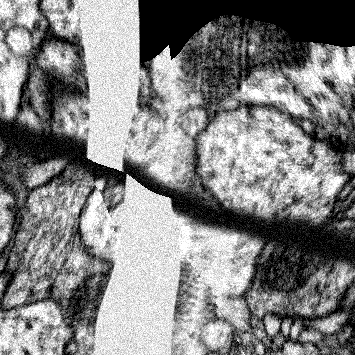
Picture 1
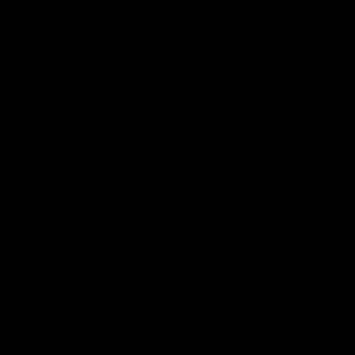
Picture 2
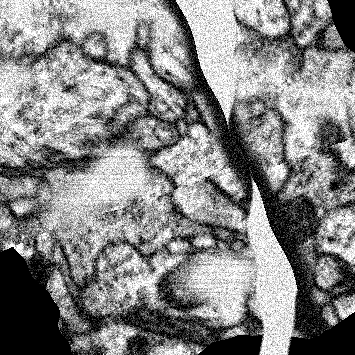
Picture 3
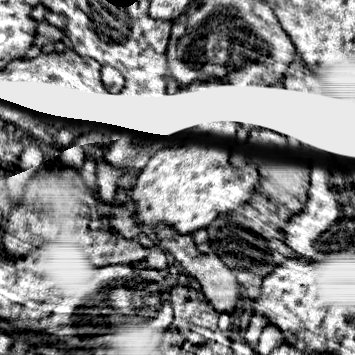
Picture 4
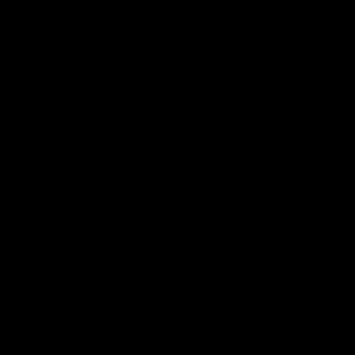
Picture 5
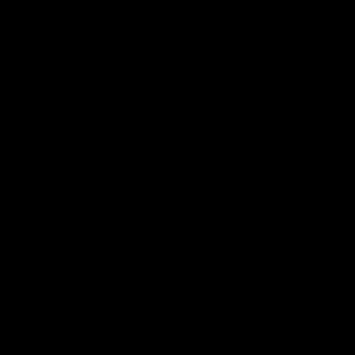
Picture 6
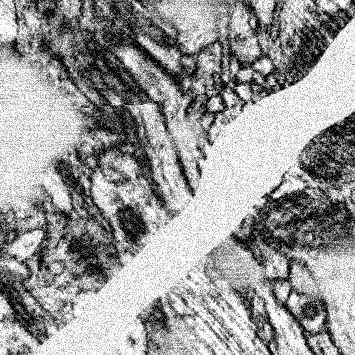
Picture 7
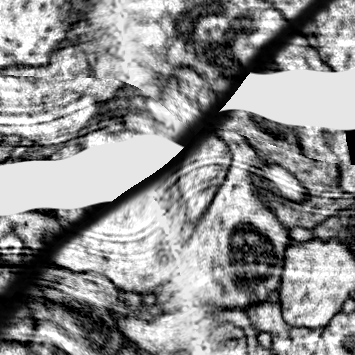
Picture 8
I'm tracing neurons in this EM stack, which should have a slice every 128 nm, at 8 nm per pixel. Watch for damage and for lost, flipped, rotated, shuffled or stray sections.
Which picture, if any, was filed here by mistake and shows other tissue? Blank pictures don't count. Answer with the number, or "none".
7

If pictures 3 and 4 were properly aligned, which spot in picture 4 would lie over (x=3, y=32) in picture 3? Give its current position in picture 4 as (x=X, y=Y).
(x=48, y=3)

